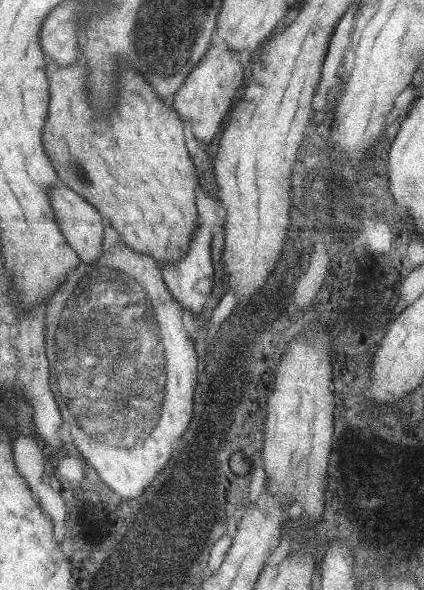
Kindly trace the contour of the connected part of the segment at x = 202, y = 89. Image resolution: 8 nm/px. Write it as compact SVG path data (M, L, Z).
M212 44L201 64L193 68L193 72L186 78L173 100L173 106L182 120L187 118L191 124L197 141L210 145L215 140L217 132L220 132L221 136L222 131L219 128L224 128L223 120L228 114L229 106L234 103L235 94L241 84L243 84L243 68L239 64L239 52L233 52L225 44L223 46Z

